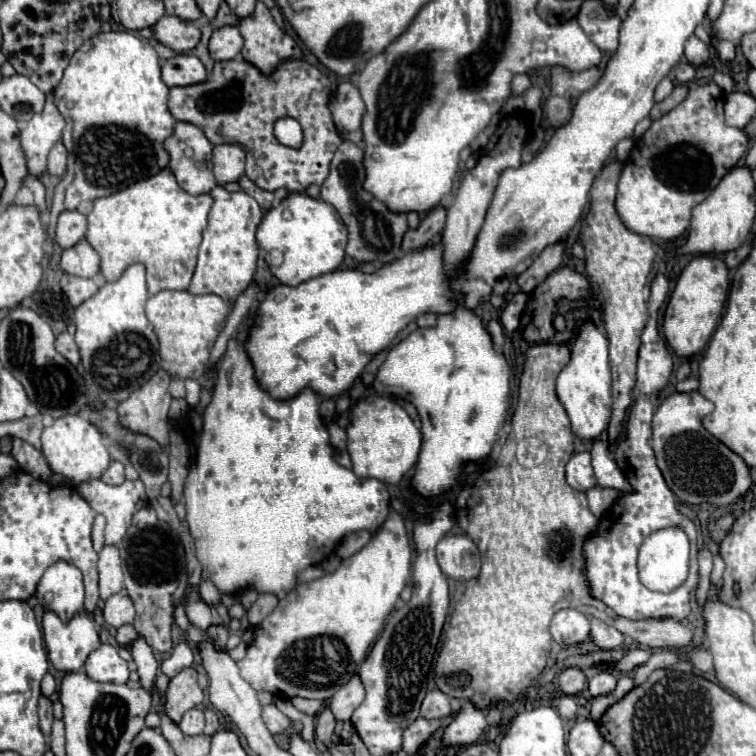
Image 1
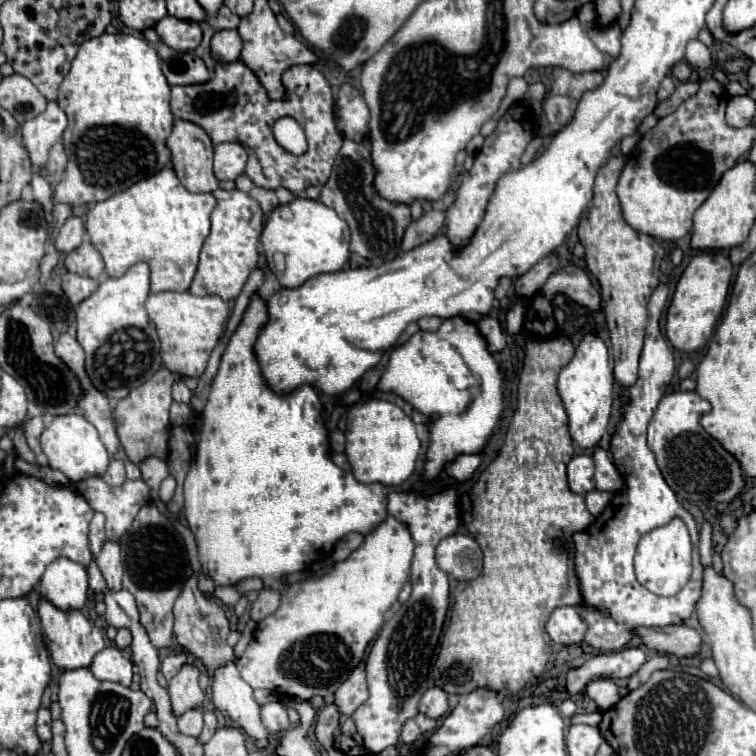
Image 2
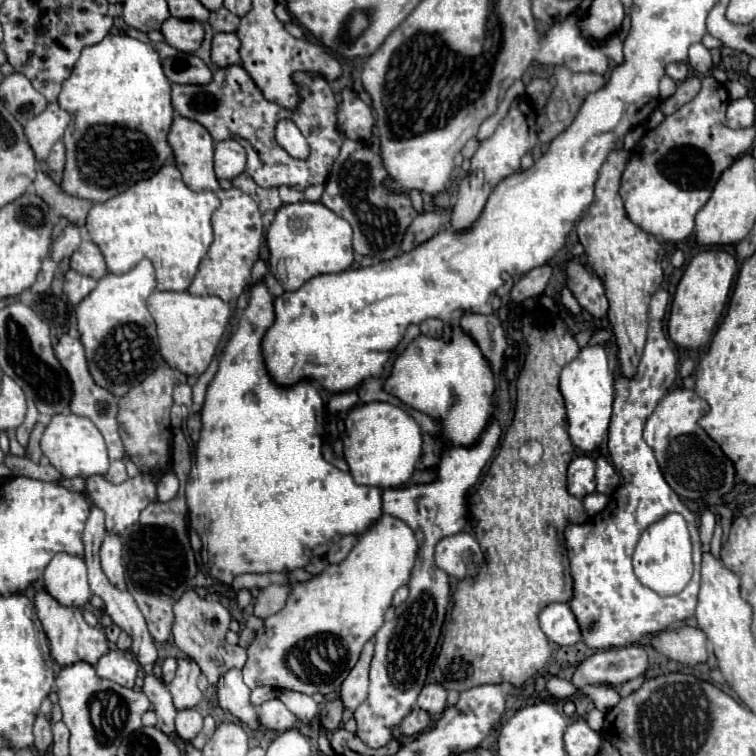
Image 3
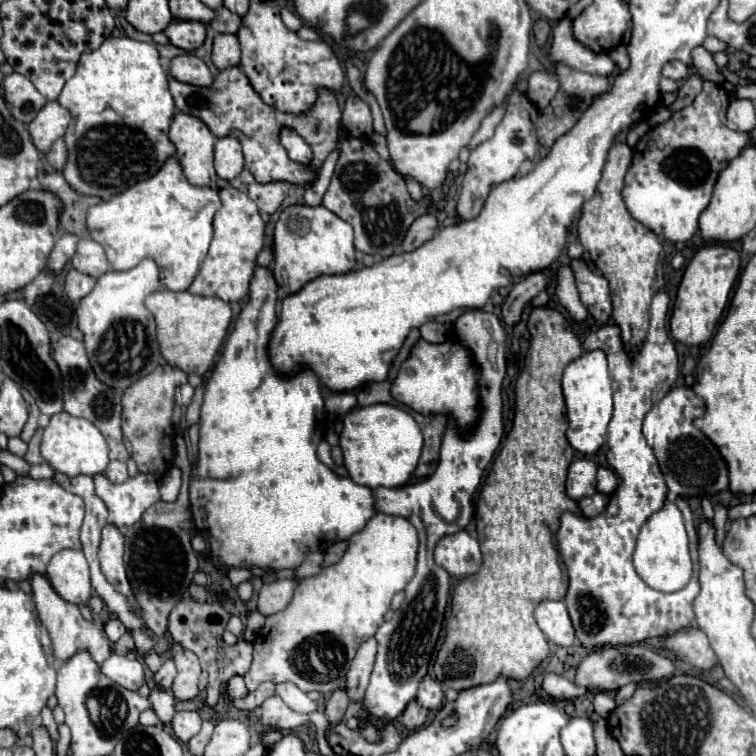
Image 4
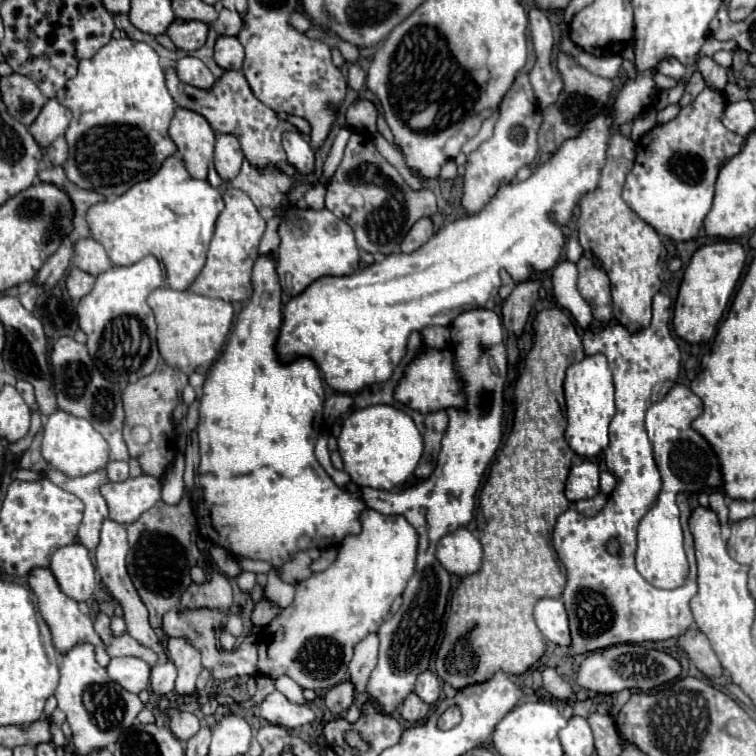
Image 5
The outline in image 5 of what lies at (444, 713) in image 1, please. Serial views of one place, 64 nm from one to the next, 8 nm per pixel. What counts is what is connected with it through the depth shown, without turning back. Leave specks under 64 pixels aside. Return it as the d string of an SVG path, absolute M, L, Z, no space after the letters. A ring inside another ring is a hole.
M426 670L418 676L418 682L416 682L416 694L420 696L422 702L426 704L436 704L440 700L440 694L442 694L442 686L440 686L440 680L434 672Z

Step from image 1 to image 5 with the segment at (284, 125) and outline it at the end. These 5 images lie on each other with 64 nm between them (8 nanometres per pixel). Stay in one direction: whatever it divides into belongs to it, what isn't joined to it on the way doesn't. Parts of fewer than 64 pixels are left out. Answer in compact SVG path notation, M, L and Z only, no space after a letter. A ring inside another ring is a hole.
M284 132L282 146L288 154L288 162L296 166L298 174L310 174L314 170L314 150L298 132Z

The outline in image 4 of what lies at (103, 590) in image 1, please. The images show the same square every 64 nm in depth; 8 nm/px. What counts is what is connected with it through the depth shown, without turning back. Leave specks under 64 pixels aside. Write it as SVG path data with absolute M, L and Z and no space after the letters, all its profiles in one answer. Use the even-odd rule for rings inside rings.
M108 524L102 532L102 544L100 544L100 552L98 552L102 572L108 578L108 582L120 594L124 594L128 598L134 598L132 590L130 590L130 584L128 584L128 578L126 578L126 568L124 568L124 562L122 562L122 554L124 554L124 536L116 526Z

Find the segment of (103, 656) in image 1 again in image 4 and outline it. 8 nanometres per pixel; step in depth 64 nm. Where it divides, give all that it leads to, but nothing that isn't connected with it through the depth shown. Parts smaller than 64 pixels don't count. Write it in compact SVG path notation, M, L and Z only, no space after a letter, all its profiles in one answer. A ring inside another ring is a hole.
M112 652L110 658L100 664L100 672L128 690L138 690L144 682L142 660L136 656L120 656Z

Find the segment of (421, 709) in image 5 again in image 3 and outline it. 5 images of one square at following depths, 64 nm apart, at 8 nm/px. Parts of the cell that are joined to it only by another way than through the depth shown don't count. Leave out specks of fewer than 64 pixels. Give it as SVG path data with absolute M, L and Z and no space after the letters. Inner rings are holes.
M414 708L400 724L400 732L404 736L416 736L420 732L424 732L428 726L432 724L432 718L426 710L420 710L420 708Z

